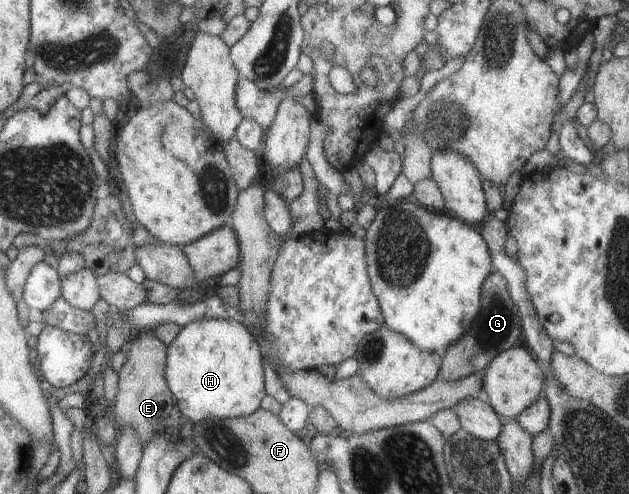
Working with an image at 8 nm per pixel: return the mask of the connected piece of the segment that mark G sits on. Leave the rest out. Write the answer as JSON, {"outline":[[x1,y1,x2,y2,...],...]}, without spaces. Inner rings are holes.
{"outline":[[492,270,487,280,483,280,481,284,481,310,477,312,473,324,467,328,465,336,461,336,453,346,446,348,445,356,440,362,439,378,451,382,471,373,480,373,492,358,514,347,519,336,521,328,517,308,507,292,503,276]]}

